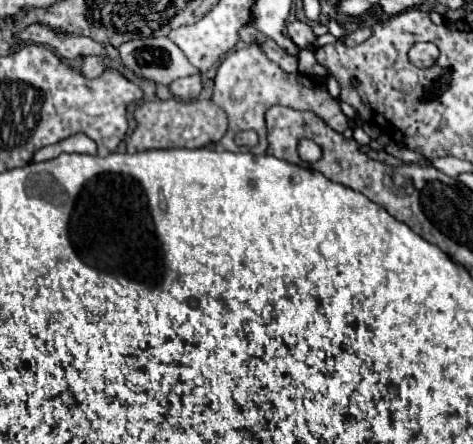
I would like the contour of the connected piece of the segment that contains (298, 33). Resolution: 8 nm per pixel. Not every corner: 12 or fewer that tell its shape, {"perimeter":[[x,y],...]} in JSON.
{"perimeter":[[295,20],[287,24],[289,38],[299,48],[317,40],[313,28]]}

